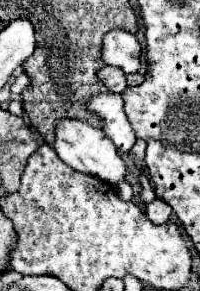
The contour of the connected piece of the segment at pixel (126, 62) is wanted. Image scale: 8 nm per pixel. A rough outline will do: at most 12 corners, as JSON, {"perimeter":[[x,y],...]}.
{"perimeter":[[127,30],[103,36],[103,62],[137,72],[139,42]]}

